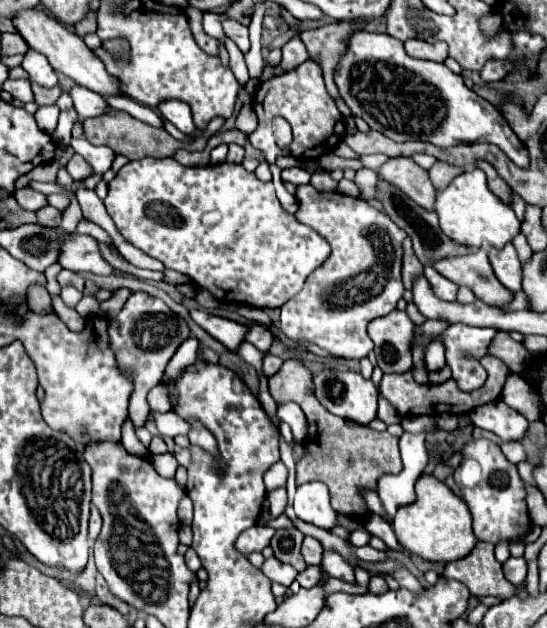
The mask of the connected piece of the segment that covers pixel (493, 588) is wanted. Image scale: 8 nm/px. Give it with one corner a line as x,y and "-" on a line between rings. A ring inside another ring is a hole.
482,541
466,557
446,563
442,577
464,583
472,595
508,599
514,593
514,585
506,581
502,565
494,557
494,545

